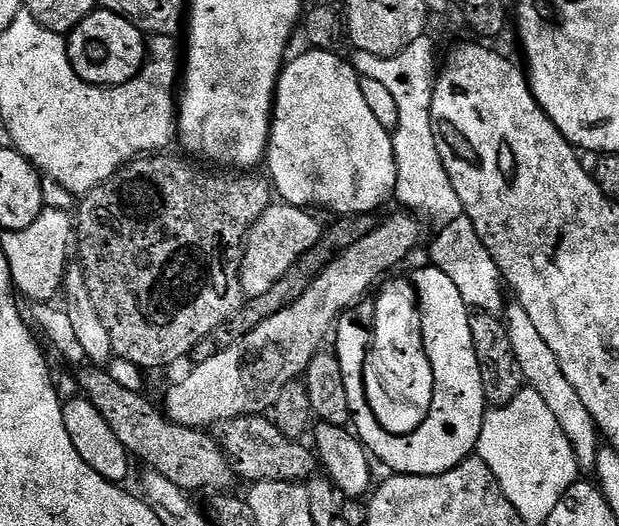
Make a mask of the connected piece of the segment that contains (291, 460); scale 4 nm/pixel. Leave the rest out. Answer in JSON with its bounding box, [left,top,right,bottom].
[219,415,315,482]

